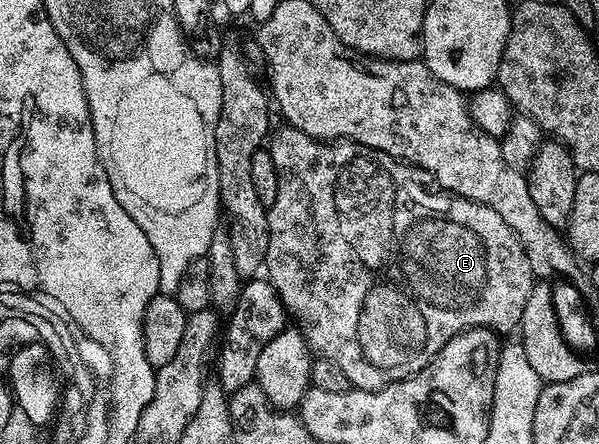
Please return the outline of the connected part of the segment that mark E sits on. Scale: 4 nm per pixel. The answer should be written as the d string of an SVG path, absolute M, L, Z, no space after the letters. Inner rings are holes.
M291 127L283 128L278 130L277 133L275 130L270 137L270 152L274 159L274 167L278 171L278 193L338 193L336 211L344 213L344 219L340 221L340 225L338 225L340 213L336 213L336 217L332 217L334 219L332 225L330 225L330 221L324 221L328 217L328 213L332 213L332 209L334 209L332 197L322 197L320 199L322 203L326 203L326 205L320 205L320 209L326 213L326 215L320 213L322 221L320 221L320 215L314 213L310 221L306 217L302 217L302 221L298 225L298 221L294 221L294 215L296 215L294 211L296 209L292 209L290 203L288 203L288 207L282 207L282 201L278 203L278 209L274 208L274 213L268 213L268 233L274 233L274 241L276 241L274 245L278 245L278 241L282 241L282 247L288 247L288 243L284 245L284 241L290 241L290 249L294 249L296 255L300 255L300 259L304 261L304 263L296 263L296 265L300 269L306 267L306 271L308 271L308 273L302 273L302 271L296 273L296 271L292 271L290 277L275 277L271 281L272 286L278 291L280 302L284 304L287 316L291 320L292 317L296 320L293 321L295 328L300 330L300 334L306 339L309 350L317 358L325 357L326 360L333 361L352 380L349 382L358 389L369 388L369 365L376 372L375 384L383 387L385 385L392 385L396 381L401 381L407 377L414 377L418 371L422 371L433 361L438 355L438 351L442 351L442 347L446 347L446 343L450 343L450 339L454 339L454 335L463 333L466 329L491 327L497 334L505 335L504 333L510 332L511 329L513 332L519 326L522 319L522 311L526 311L526 299L530 299L530 291L534 284L534 274L532 272L533 261L524 254L524 246L517 239L516 232L504 222L502 215L498 215L498 211L494 211L477 201L459 197L456 193L449 193L447 189L433 187L423 169L410 165L401 158L391 157L388 153L371 149L365 145L358 145L355 141L346 141L343 139L324 141L317 137L306 135L302 131ZM278 229L302 229L298 233L300 235L306 233L306 241L298 239L296 245L292 245L292 239L294 239L292 235L294 233L288 231L290 239L284 239L284 231L280 233ZM324 247L328 247L328 253L336 255L336 257L316 257L316 255L320 255L324 251Z

